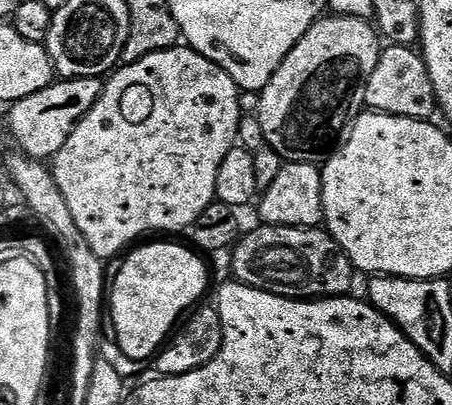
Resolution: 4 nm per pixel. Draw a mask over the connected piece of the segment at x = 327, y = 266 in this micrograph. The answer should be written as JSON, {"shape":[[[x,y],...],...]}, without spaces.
{"shape":[[[263,223],[257,226],[257,229],[252,229],[249,233],[247,230],[230,253],[231,276],[240,284],[279,297],[292,297],[296,301],[343,297],[353,292],[354,270],[350,259],[323,228],[303,229]]]}

